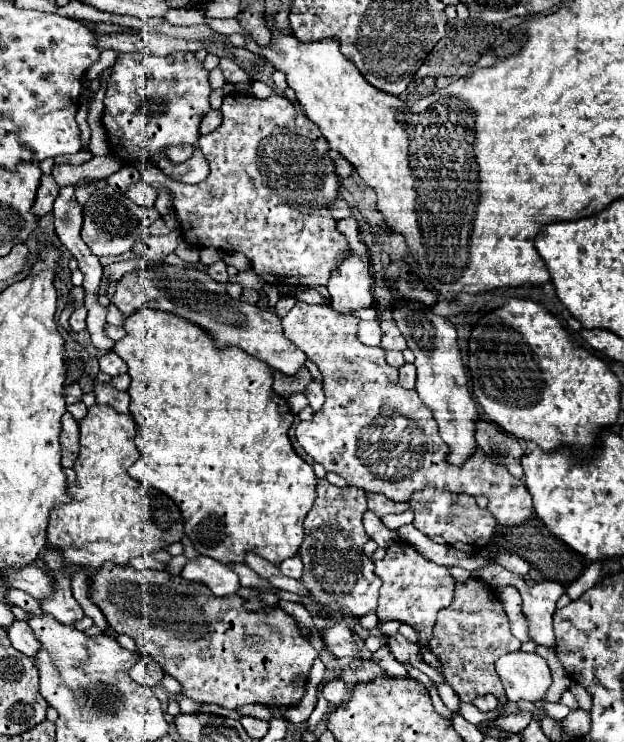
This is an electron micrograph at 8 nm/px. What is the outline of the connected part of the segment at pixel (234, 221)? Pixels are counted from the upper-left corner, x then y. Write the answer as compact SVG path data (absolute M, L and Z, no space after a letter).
M231 93L221 105L223 123L209 135L201 135L199 149L209 161L209 177L197 185L185 185L163 175L155 165L135 163L145 183L155 189L167 189L173 195L173 209L181 223L183 241L193 247L215 247L223 253L241 251L251 261L253 271L271 285L327 285L333 267L349 251L345 235L335 227L329 203L337 199L339 179L329 159L329 145L317 125L313 125L301 107L273 93L267 99Z

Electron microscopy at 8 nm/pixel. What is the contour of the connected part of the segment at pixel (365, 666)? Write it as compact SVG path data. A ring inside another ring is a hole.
M363 661L359 667L357 667L357 679L359 681L371 681L371 679L375 679L377 677L385 677L387 673L379 667L379 665L375 665L373 661Z

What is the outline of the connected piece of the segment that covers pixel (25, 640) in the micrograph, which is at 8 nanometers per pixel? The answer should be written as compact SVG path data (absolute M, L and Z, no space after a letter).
M15 621L7 629L7 635L9 635L9 639L17 651L21 651L25 657L35 659L37 649L41 649L41 643L37 641L35 633L29 629L29 625L25 621Z

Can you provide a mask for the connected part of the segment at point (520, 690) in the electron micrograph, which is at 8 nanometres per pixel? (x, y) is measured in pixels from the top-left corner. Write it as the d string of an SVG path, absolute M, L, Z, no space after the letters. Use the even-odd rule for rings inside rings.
M515 651L515 653L507 653L505 657L499 657L495 661L495 671L503 681L503 687L507 691L509 701L531 701L531 703L541 703L545 691L551 685L551 671L547 667L547 661L543 657L539 657L537 653L523 653L523 651Z

